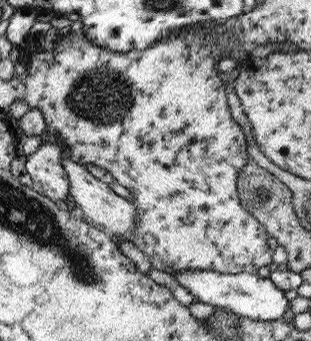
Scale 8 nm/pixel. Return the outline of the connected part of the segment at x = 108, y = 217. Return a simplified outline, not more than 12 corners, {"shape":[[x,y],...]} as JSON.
{"shape":[[63,160],[69,196],[82,220],[126,238],[133,203],[85,167]]}

